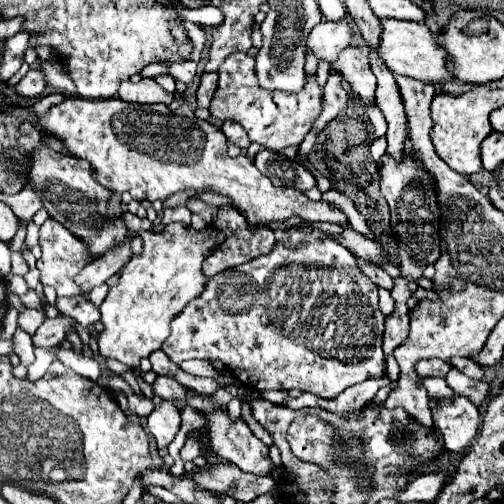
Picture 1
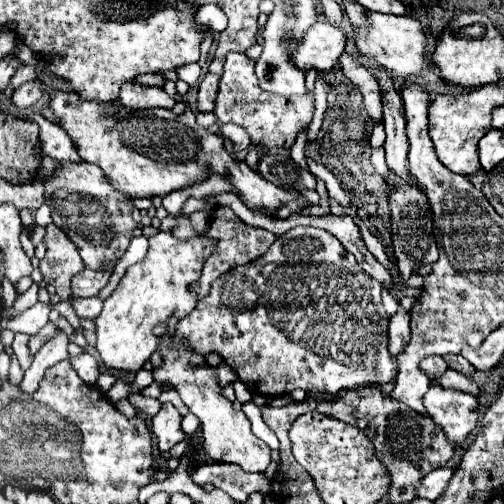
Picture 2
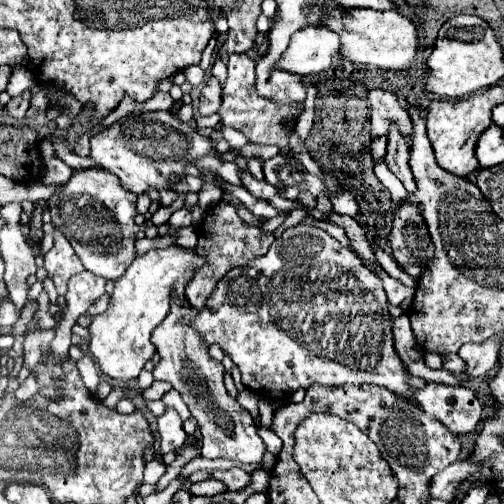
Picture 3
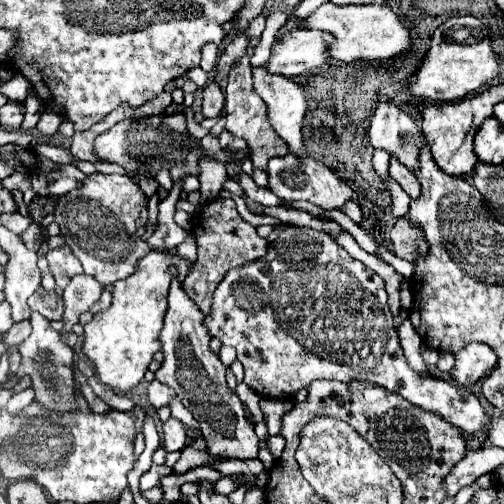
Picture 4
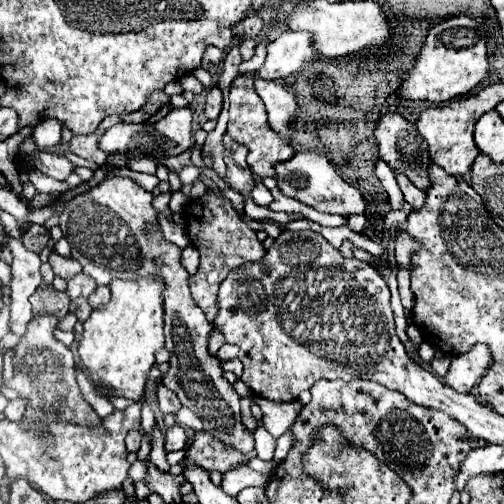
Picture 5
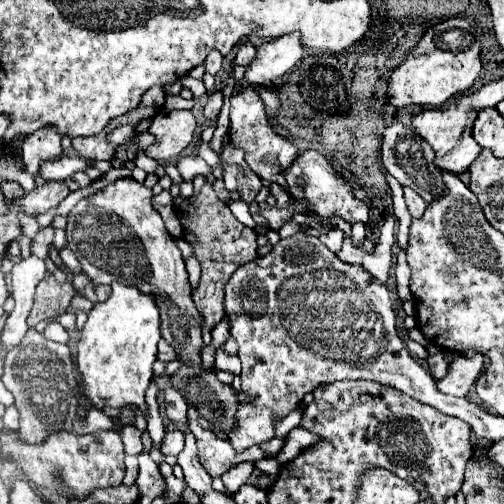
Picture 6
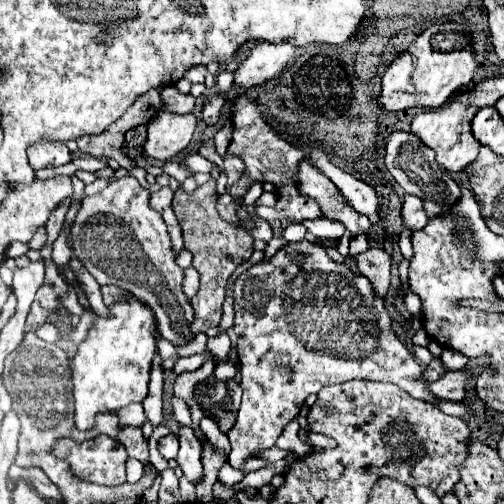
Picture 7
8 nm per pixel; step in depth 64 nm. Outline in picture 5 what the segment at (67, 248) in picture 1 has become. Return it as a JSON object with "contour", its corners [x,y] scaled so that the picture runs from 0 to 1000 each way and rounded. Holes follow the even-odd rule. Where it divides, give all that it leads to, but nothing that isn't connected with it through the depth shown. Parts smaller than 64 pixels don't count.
{"contour":[[[111,500],[99,504],[99,528],[107,536],[111,548],[123,548],[127,556],[139,556],[147,544],[163,540],[163,528],[151,516],[131,516],[123,508],[115,508]]]}

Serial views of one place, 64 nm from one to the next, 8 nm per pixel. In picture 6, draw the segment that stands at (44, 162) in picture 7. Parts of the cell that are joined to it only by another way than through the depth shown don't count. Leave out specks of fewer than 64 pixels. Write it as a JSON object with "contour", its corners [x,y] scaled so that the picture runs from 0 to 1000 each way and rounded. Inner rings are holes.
{"contour":[[[83,254],[48,278],[44,286],[44,317],[60,345],[75,345],[79,325],[95,317],[115,317],[123,310],[119,270],[103,262],[103,254]]]}

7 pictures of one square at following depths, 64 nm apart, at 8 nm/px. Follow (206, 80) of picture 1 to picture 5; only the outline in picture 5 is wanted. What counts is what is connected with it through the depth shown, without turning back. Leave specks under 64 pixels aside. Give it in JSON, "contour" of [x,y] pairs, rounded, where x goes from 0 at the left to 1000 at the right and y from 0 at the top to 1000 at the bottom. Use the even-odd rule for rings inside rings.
{"contour":[[[421,175],[421,179],[413,179],[405,222],[417,238],[429,238],[437,218],[440,218],[440,183],[437,183],[437,175]]]}

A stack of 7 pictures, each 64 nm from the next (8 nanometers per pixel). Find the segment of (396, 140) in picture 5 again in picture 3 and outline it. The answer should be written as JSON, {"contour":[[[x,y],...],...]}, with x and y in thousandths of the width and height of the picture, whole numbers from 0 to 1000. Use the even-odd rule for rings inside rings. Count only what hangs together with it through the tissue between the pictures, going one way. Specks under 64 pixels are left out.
{"contour":[[[730,179],[730,206],[734,206],[734,246],[738,246],[738,278],[754,270],[770,270],[774,246],[790,250],[790,262],[802,274],[817,270],[817,238],[810,222],[794,210],[782,183],[766,179]]]}

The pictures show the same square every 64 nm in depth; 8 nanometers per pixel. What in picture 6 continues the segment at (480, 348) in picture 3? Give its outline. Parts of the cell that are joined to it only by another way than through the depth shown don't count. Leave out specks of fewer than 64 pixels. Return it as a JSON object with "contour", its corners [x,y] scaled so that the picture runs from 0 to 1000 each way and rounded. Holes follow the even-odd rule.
{"contour":[[[901,706],[889,742],[865,758],[869,774],[893,786],[925,786],[960,730],[960,706]]]}

